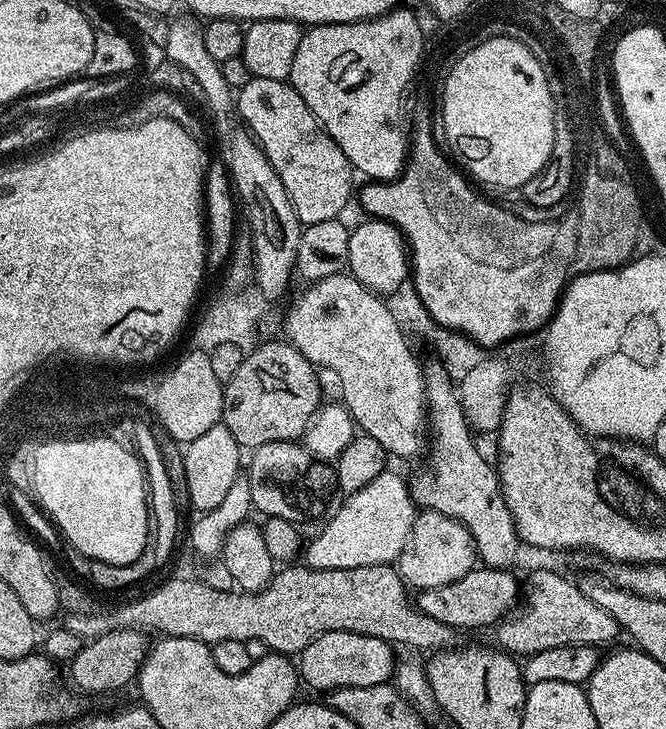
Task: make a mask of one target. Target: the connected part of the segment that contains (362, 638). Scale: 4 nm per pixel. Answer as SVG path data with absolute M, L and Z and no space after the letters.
M327 632L310 646L306 646L298 653L298 675L305 685L317 688L321 694L327 694L339 688L349 688L350 686L378 686L389 683L393 679L397 668L397 657L392 657L393 645L382 638L374 638L366 634L354 634L353 632Z

